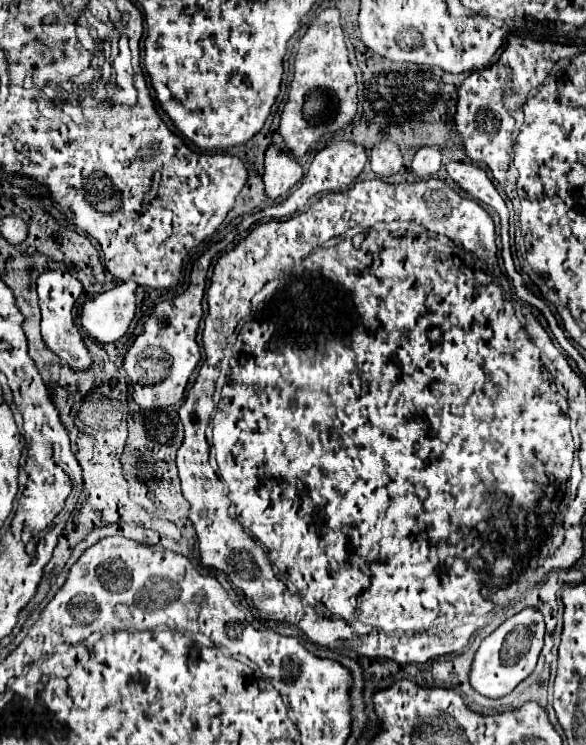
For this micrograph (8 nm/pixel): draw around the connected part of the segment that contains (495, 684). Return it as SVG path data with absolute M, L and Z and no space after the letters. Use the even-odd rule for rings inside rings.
M522 609L514 617L506 619L494 633L490 633L480 649L476 651L476 657L470 667L470 685L476 693L488 697L488 699L500 699L514 691L518 683L522 683L536 667L538 655L544 645L544 617L538 609Z

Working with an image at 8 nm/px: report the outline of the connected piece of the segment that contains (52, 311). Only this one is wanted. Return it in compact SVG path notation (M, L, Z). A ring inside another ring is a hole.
M44 271L38 277L38 305L42 311L42 339L62 361L68 363L72 371L88 371L92 365L92 357L88 353L88 347L74 323L74 303L84 293L82 283L70 275L68 271Z

